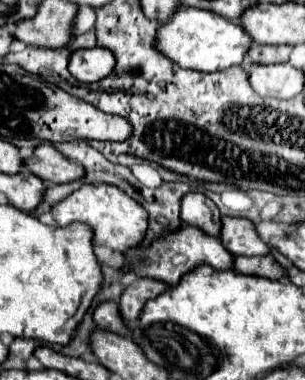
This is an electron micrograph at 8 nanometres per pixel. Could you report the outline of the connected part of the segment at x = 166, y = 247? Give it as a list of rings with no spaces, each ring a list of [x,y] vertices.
[[[187,226],[181,228],[173,234],[165,234],[165,238],[157,240],[151,244],[151,248],[133,248],[125,252],[127,258],[127,270],[135,272],[137,276],[143,278],[155,278],[155,280],[163,280],[169,286],[177,286],[177,282],[181,280],[183,274],[187,274],[189,270],[195,270],[201,264],[209,264],[215,270],[227,270],[233,268],[233,254],[229,254],[229,250],[221,244],[219,238],[209,236],[205,232],[201,232],[199,228]]]

